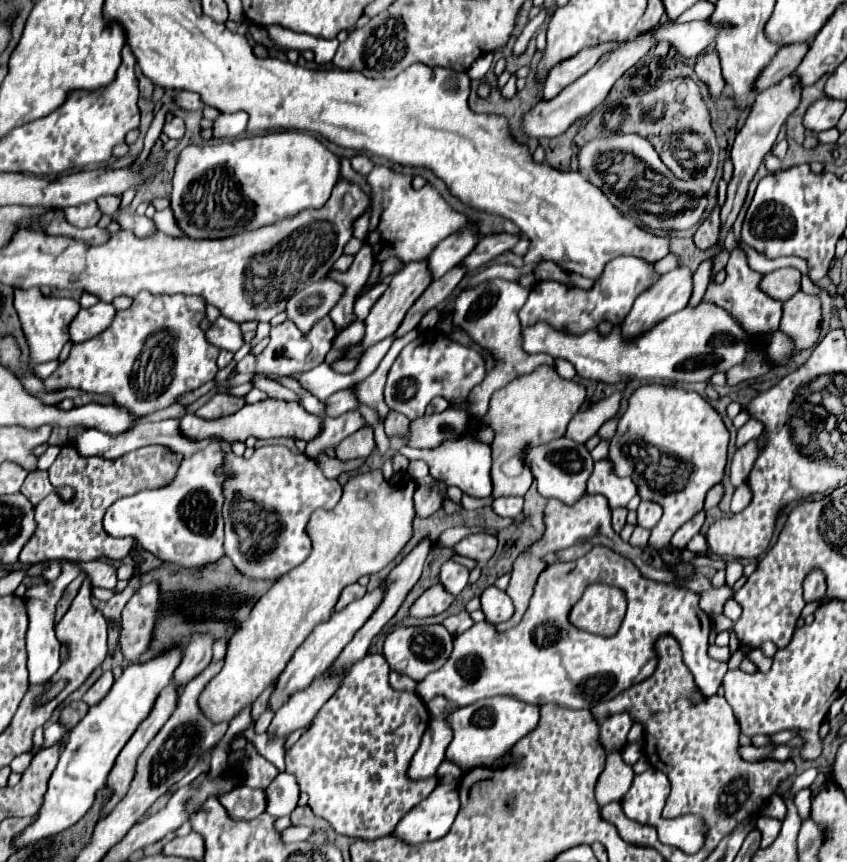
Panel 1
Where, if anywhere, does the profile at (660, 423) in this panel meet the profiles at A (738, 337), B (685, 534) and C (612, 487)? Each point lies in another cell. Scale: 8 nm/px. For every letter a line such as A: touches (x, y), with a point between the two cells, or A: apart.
A: touches (666, 382)
B: touches (683, 524)
C: touches (621, 476)

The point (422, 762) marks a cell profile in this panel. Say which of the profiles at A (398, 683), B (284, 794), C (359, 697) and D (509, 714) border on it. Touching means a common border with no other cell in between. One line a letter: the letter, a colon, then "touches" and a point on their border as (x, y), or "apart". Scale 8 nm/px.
A: apart
B: apart
C: touches (414, 754)
D: touches (451, 730)

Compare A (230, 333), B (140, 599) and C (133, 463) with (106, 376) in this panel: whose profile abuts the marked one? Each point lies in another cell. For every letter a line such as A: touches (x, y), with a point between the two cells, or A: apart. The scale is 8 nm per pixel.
A: touches (209, 342)
B: apart
C: apart

